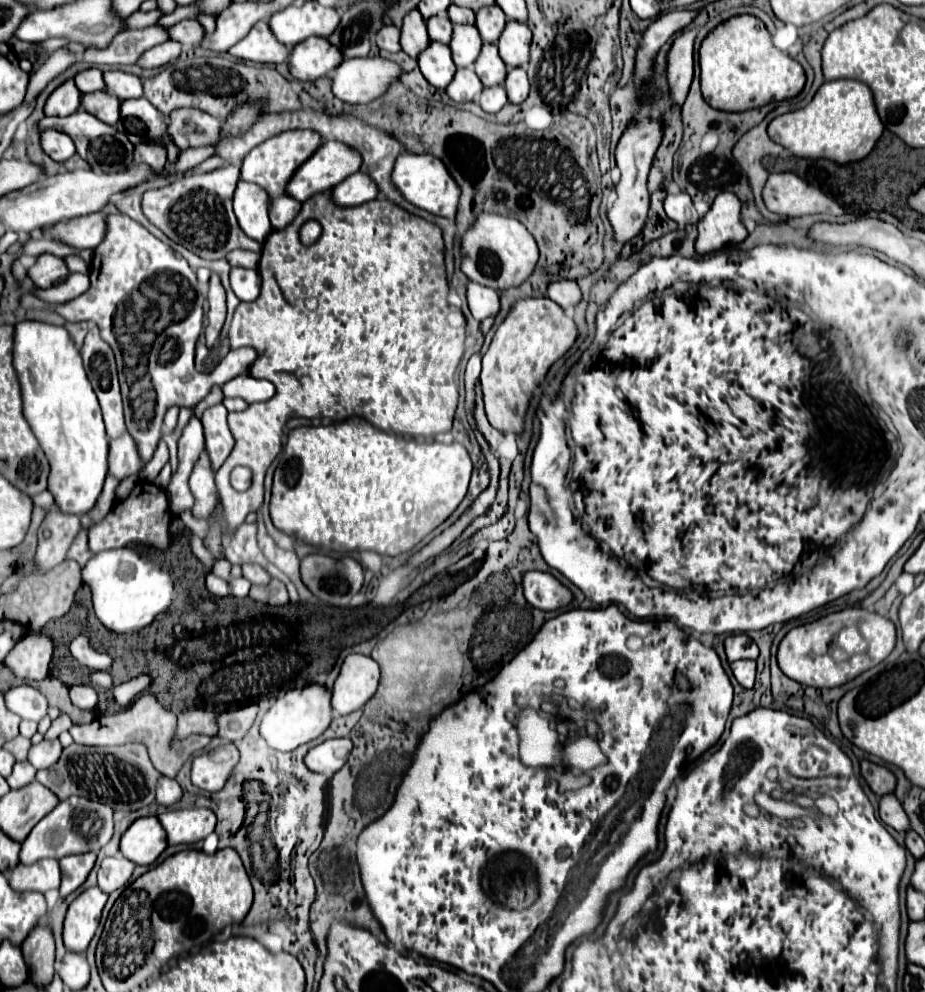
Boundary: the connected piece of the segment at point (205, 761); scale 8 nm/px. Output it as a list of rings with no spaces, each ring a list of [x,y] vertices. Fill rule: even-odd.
[[[223,744],[213,748],[211,754],[201,754],[193,760],[191,780],[195,786],[207,792],[219,792],[239,762],[239,750],[235,744]]]

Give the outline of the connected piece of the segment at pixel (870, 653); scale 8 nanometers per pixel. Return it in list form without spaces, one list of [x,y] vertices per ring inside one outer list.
[[[845,608],[811,624],[791,628],[779,644],[777,660],[783,674],[795,682],[813,688],[835,688],[883,662],[893,646],[895,624],[889,618],[867,612],[865,608]]]

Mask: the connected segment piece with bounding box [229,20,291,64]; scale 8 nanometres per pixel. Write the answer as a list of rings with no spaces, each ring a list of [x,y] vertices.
[[[257,22],[251,32],[239,40],[229,54],[239,60],[251,60],[251,62],[263,62],[263,64],[279,64],[289,58],[289,48],[285,44],[279,44],[269,28],[267,22]]]

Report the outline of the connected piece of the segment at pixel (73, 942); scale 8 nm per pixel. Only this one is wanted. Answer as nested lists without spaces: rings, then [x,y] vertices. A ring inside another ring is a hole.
[[[97,886],[87,888],[71,902],[63,922],[63,944],[67,950],[79,954],[87,950],[99,926],[105,902],[107,894]]]

